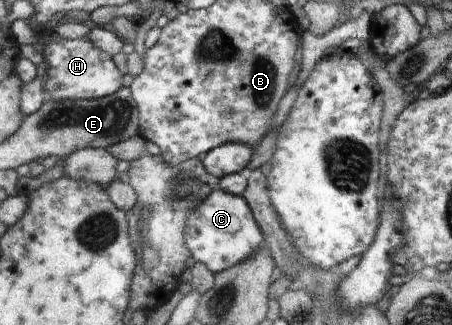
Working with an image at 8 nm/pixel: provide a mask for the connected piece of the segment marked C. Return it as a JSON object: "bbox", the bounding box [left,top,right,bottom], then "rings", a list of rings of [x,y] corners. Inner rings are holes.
{"bbox":[187,189,267,274],"rings":[[[218,189],[188,217],[187,246],[192,252],[191,260],[205,264],[215,274],[249,261],[267,246],[267,240],[247,200]]]}

